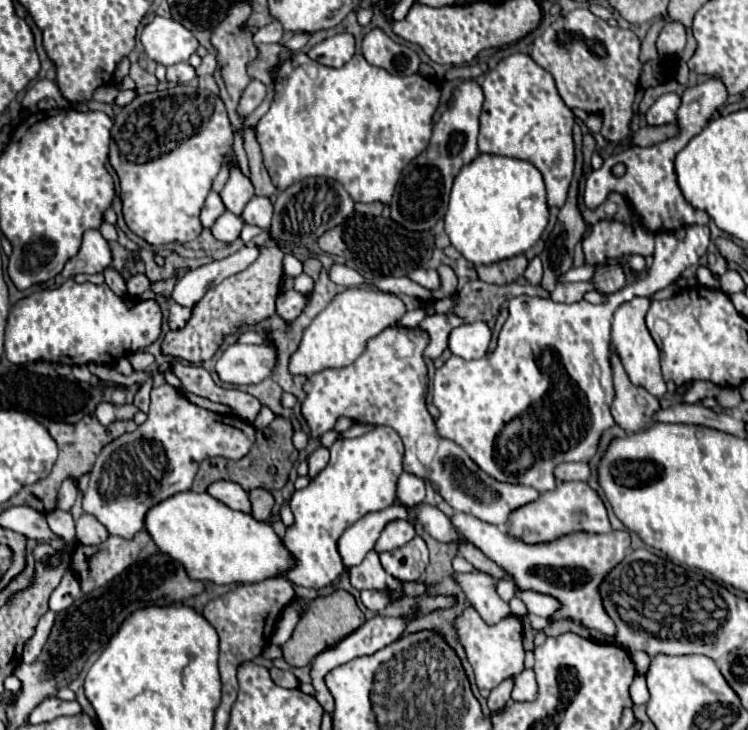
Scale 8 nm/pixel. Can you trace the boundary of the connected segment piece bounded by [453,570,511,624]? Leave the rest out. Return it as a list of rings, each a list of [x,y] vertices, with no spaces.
[[[473,570],[467,574],[455,572],[453,578],[461,584],[467,600],[481,614],[481,618],[485,618],[485,622],[493,624],[511,614],[509,604],[499,598],[497,580],[491,574],[483,570]]]

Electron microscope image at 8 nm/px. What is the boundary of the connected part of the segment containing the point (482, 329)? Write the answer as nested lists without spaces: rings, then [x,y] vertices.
[[[487,322],[461,324],[451,332],[449,348],[455,356],[461,356],[465,360],[479,360],[485,356],[491,344],[491,338],[493,338],[493,332],[487,326]]]

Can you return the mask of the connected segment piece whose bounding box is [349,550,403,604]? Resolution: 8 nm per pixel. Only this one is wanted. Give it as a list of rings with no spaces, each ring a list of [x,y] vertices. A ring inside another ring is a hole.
[[[371,550],[359,566],[353,566],[349,570],[349,578],[351,578],[353,588],[357,588],[357,590],[367,588],[367,590],[387,592],[389,600],[393,604],[397,604],[403,598],[401,582],[391,582],[393,578],[389,578],[389,574],[383,570],[383,566],[379,562],[379,554],[375,550]]]

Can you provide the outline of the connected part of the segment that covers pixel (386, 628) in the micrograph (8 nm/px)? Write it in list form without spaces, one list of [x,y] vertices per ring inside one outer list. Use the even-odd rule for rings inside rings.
[[[375,616],[375,618],[367,620],[359,630],[355,630],[353,634],[349,634],[349,638],[343,638],[335,648],[329,648],[329,650],[321,652],[321,654],[313,660],[313,664],[311,664],[311,676],[313,676],[313,686],[315,686],[315,690],[317,690],[315,698],[319,700],[319,704],[325,708],[325,712],[331,714],[333,708],[335,708],[335,702],[333,702],[331,692],[329,692],[329,690],[325,688],[325,684],[323,684],[323,676],[325,676],[331,668],[337,668],[337,666],[341,666],[341,664],[345,664],[345,662],[349,662],[349,660],[353,660],[353,658],[375,654],[377,650],[381,650],[381,648],[385,648],[387,644],[395,642],[397,636],[403,632],[403,628],[405,628],[405,620],[403,620],[403,618],[383,618],[383,616]]]

